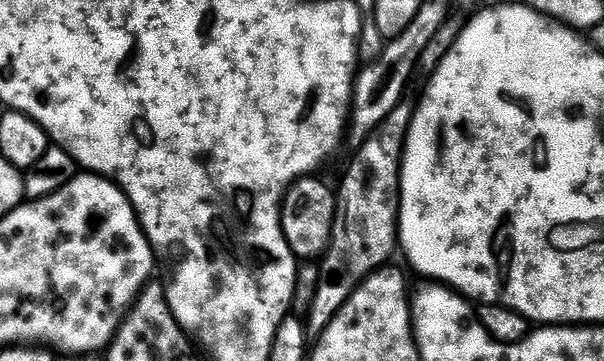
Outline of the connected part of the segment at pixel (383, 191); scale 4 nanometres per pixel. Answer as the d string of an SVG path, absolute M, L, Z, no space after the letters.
M401 98L398 106L359 145L352 165L344 172L344 181L338 184L336 221L328 251L319 261L320 281L314 294L314 306L306 317L309 333L319 334L335 318L357 288L374 272L389 263L392 251L398 248L400 223L400 163L404 160L404 143L412 125L416 104Z

